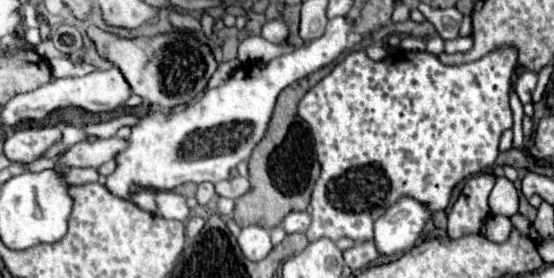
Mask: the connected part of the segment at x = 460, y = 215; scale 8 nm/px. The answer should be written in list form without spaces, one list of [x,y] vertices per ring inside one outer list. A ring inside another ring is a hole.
[[[475,174],[465,180],[465,188],[449,212],[449,236],[461,238],[463,234],[475,234],[481,230],[485,216],[489,214],[489,192],[495,184],[491,174]]]

